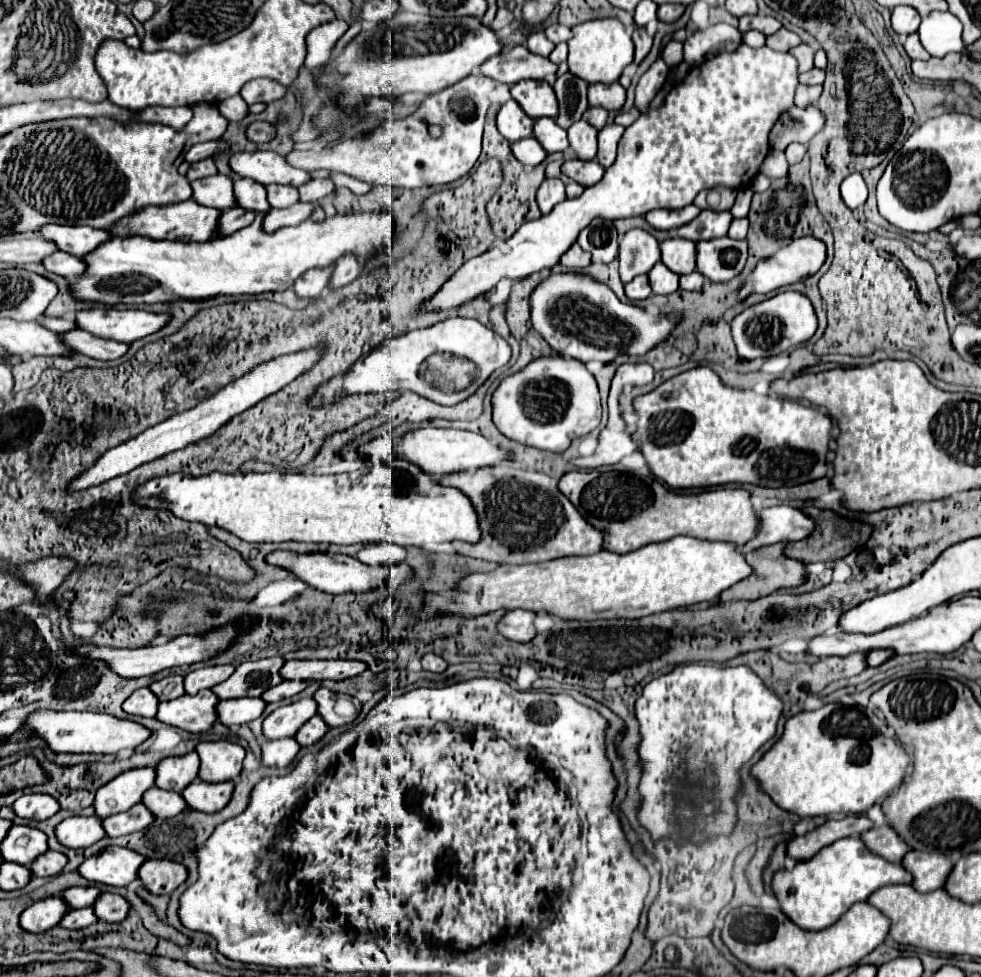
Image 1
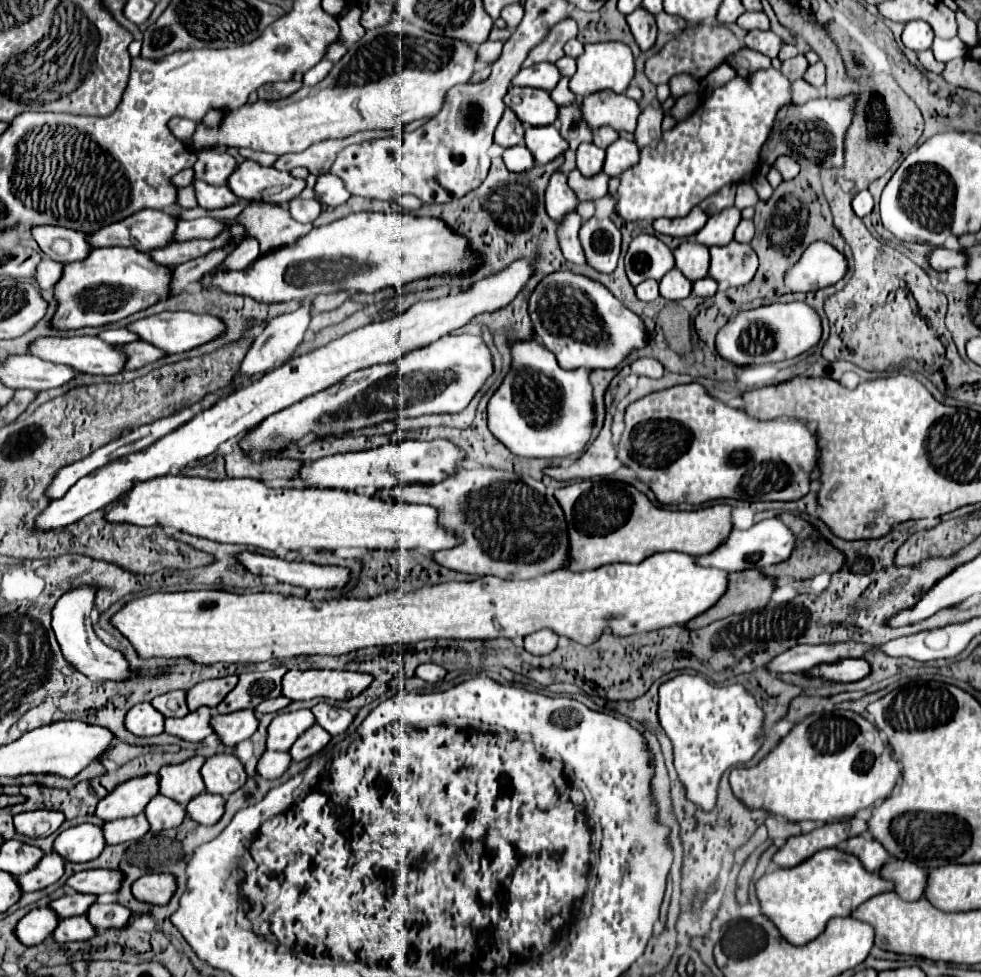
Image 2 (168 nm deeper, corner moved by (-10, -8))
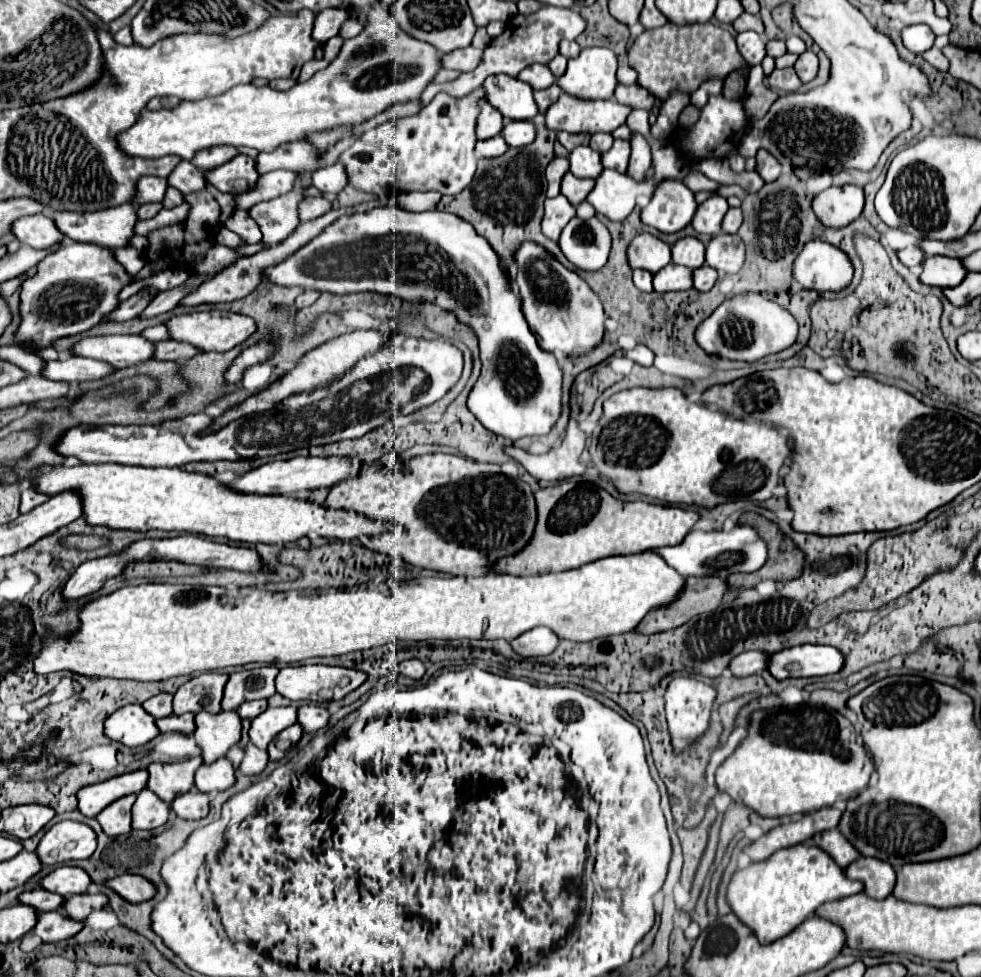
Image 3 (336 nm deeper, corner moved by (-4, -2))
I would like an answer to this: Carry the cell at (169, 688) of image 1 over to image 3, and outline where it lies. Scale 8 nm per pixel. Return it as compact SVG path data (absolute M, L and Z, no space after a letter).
M158 694L150 700L146 700L142 704L142 708L154 716L154 718L164 718L164 716L170 716L172 714L172 696L170 694Z

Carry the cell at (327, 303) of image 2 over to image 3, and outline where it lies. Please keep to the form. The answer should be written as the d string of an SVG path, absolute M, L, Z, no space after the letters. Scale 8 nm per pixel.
M306 290L306 292L302 292L302 294L298 296L298 300L294 302L296 310L302 310L304 306L310 306L310 304L314 304L318 296L320 296L320 294L318 294L318 292L314 292L314 290Z

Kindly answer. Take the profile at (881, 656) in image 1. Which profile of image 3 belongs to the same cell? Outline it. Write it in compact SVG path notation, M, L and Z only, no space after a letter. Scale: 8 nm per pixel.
M802 644L792 646L770 656L766 670L776 678L802 678L802 676L826 676L844 666L842 654L832 646Z

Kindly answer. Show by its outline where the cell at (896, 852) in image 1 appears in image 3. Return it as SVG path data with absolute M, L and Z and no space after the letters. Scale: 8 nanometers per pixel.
M830 830L830 832L818 832L818 836L812 838L814 844L818 848L822 848L840 868L846 868L850 862L854 862L856 858L860 858L858 852L854 852L854 846L838 832L838 830Z

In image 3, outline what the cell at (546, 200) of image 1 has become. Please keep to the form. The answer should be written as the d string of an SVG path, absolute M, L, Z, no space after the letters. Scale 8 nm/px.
M554 158L546 168L546 180L548 180L548 198L554 198L560 194L560 182L564 174L568 172L568 158Z

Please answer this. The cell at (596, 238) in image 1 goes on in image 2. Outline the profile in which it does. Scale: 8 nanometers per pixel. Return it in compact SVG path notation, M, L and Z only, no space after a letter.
M590 218L580 228L580 242L586 252L588 266L598 272L610 274L616 270L620 256L620 230L614 226L610 218Z

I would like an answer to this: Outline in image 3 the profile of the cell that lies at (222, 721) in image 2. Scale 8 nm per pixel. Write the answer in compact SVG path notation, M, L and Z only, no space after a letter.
M200 712L196 716L194 740L202 750L204 764L212 764L226 756L226 752L240 740L240 730L242 726L236 712Z

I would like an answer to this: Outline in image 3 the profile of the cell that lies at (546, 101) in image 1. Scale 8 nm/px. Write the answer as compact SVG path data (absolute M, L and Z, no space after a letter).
M506 74L488 76L482 84L486 88L486 102L498 108L504 118L510 120L530 120L538 114L536 102L532 98L532 88L518 78Z

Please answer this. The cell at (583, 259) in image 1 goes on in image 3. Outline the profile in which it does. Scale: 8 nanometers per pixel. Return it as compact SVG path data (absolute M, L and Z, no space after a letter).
M560 194L556 198L548 198L544 202L544 218L542 218L542 232L550 240L558 240L560 230L576 216L576 208Z

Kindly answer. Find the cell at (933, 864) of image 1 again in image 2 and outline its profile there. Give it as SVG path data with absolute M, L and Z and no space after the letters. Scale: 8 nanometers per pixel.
M890 860L884 870L880 870L882 878L892 880L896 884L896 894L904 900L920 900L926 896L928 888L928 868L914 866L914 862Z

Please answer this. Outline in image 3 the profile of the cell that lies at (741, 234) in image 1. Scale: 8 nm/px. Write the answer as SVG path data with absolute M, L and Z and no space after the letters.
M730 208L724 216L724 222L722 222L722 232L726 234L736 234L738 228L742 224L742 210L740 208Z

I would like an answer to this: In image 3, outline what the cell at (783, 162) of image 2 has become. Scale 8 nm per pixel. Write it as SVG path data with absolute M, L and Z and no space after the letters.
M758 150L758 154L756 154L756 172L762 176L764 182L772 182L774 178L780 176L780 164L770 152Z

